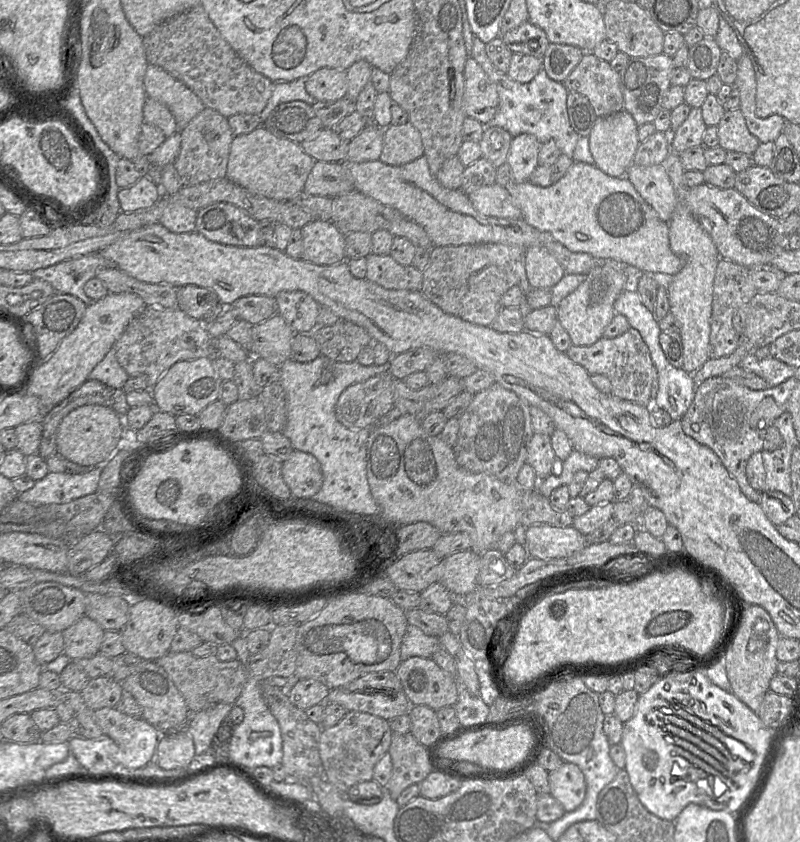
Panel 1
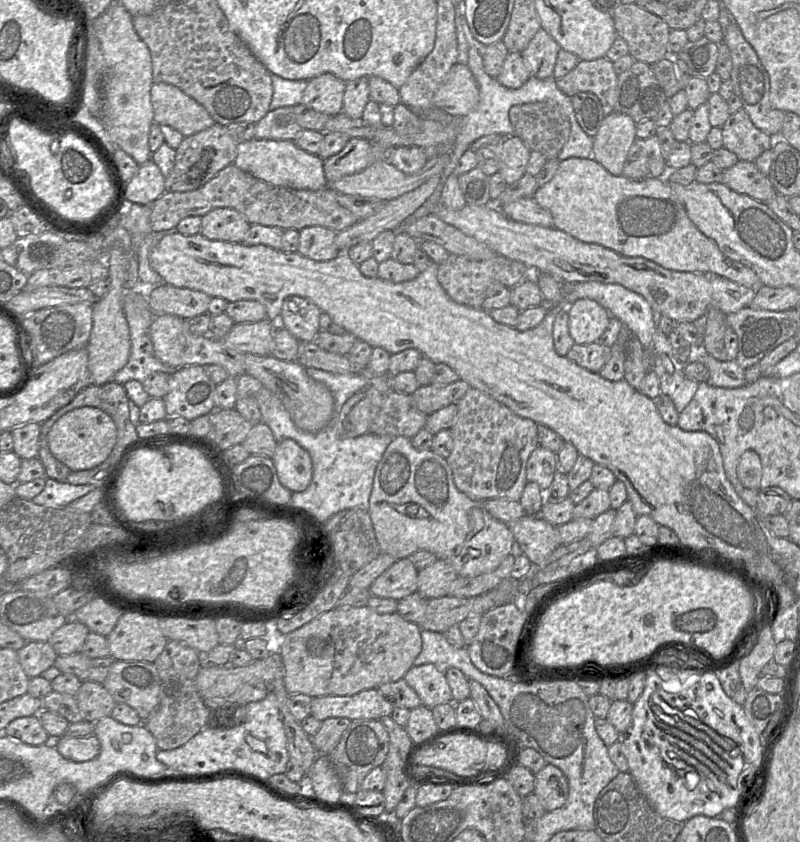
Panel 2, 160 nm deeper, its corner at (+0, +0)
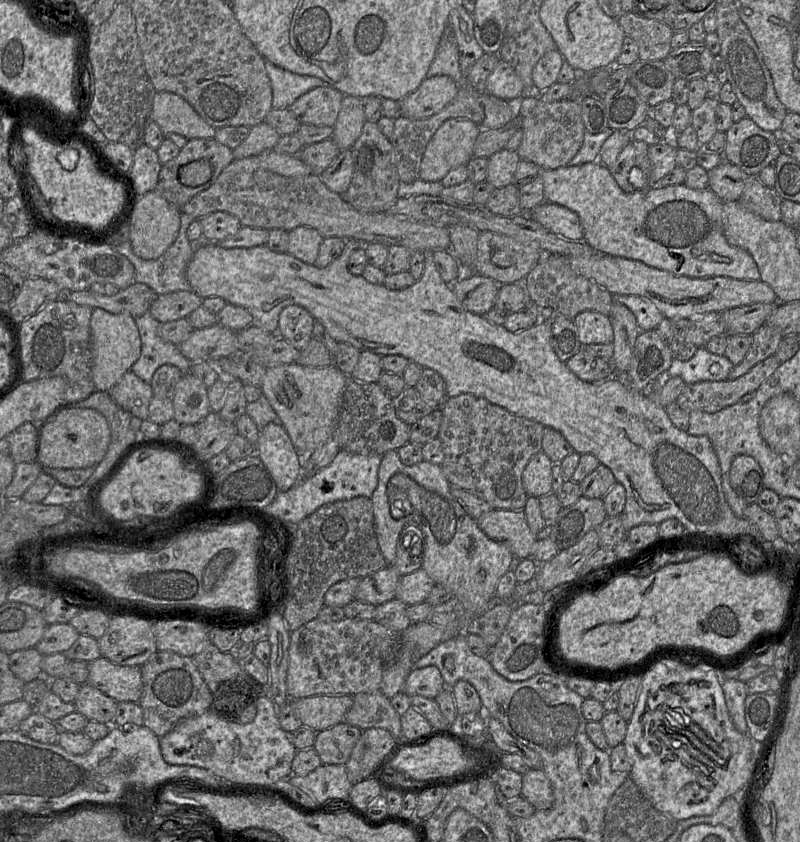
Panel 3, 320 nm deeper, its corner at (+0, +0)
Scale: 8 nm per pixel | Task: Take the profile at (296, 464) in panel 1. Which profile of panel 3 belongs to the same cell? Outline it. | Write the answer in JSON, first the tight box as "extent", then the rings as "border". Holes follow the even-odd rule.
{"extent":[256,422,304,491],"border":[[[271,422],[260,430],[256,454],[271,474],[278,491],[288,491],[303,478],[304,458],[296,451],[281,424]]]}

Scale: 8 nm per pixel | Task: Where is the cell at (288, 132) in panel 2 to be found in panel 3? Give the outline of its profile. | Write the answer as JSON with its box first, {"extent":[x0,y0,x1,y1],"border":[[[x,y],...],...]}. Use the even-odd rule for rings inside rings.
{"extent":[234,122,281,159],"border":[[[261,122],[250,128],[249,135],[235,149],[234,159],[242,159],[250,156],[258,156],[264,151],[274,148],[281,135],[266,122]]]}

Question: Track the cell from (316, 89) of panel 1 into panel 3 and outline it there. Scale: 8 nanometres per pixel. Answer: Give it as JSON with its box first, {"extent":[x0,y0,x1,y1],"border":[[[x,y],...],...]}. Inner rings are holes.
{"extent":[289,85,343,127],"border":[[[330,85],[320,86],[298,97],[289,109],[301,124],[333,127],[343,97],[342,92]]]}

